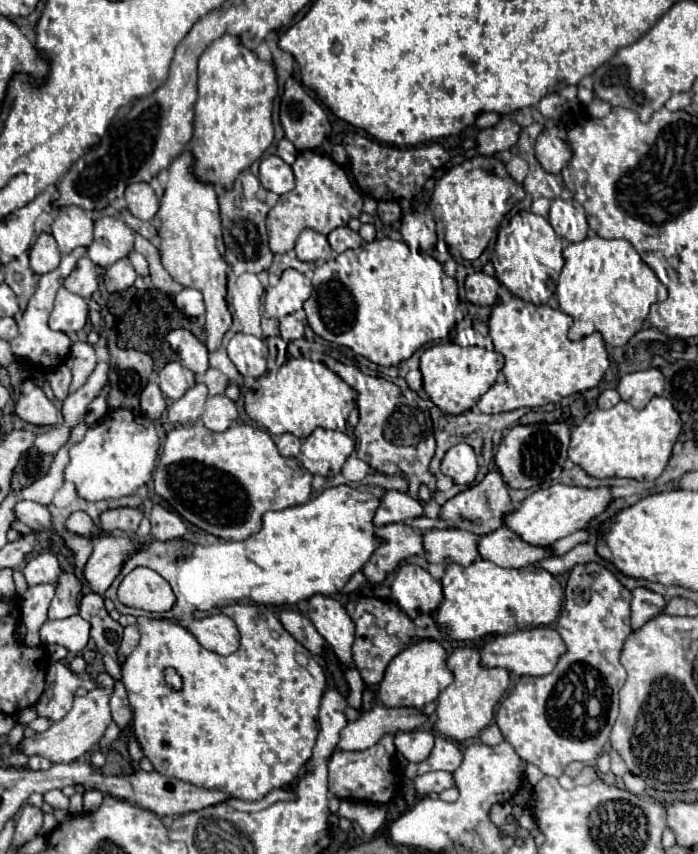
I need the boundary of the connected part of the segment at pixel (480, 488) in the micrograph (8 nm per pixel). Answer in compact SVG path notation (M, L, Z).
M490 471L478 485L474 485L474 487L458 493L450 501L446 501L442 505L442 509L440 509L440 513L438 513L436 519L420 515L420 517L408 521L408 525L414 527L414 529L420 529L420 531L456 527L456 529L464 529L464 531L470 531L470 533L476 533L476 535L484 535L484 533L490 533L494 529L498 529L502 525L502 517L510 509L512 509L512 503L510 503L508 491L506 491L506 483L502 481L502 475L498 471Z

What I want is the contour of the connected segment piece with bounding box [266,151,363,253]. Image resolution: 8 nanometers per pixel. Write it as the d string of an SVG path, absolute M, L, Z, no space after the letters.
M300 151L292 169L296 175L296 187L290 193L280 195L278 203L270 209L266 219L270 249L274 253L290 251L298 235L306 227L322 235L328 235L336 227L346 225L350 217L358 217L362 213L362 194L350 183L344 169L338 163L334 163L330 157L318 155L314 151Z

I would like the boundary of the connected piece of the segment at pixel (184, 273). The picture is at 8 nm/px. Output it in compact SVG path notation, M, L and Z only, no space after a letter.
M180 155L170 165L170 179L164 191L164 197L160 199L160 211L158 217L162 221L158 229L160 237L160 255L162 265L166 271L180 281L182 285L194 287L202 291L204 303L206 303L206 347L210 353L220 349L222 339L226 331L232 325L232 313L228 309L226 301L226 261L224 261L224 241L222 241L222 227L220 227L220 215L218 215L218 199L212 185L200 183L192 177L192 155Z

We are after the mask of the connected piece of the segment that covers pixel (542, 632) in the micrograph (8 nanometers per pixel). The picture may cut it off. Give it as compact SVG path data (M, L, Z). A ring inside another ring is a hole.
M534 627L534 629L508 633L508 635L496 635L490 641L486 641L478 649L478 653L480 653L480 665L486 667L486 669L502 667L502 669L508 669L514 675L540 677L540 675L548 675L556 667L558 657L564 653L564 643L562 643L562 637L558 635L556 629Z

